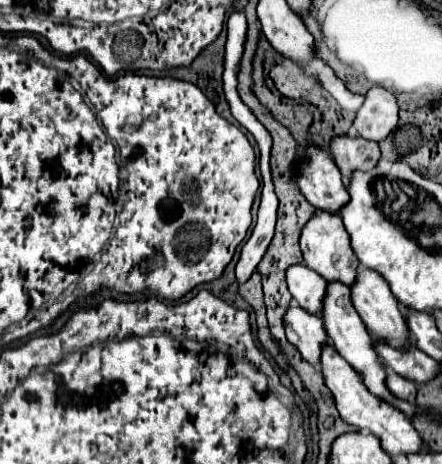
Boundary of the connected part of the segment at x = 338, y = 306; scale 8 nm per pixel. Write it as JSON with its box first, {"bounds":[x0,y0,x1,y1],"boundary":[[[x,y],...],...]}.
{"bounds":[324,282,420,416],"boundary":[[[328,282],[328,298],[324,298],[324,328],[326,328],[326,334],[328,338],[332,340],[332,344],[336,346],[336,350],[362,374],[364,378],[364,384],[368,386],[368,390],[372,390],[372,394],[376,394],[378,398],[384,398],[386,402],[394,404],[396,408],[404,410],[406,416],[412,416],[416,412],[420,412],[418,406],[410,404],[410,402],[404,402],[404,400],[396,400],[386,384],[384,384],[384,378],[386,378],[386,372],[384,372],[384,364],[380,360],[380,356],[374,352],[372,348],[372,338],[364,326],[364,322],[360,320],[360,316],[356,314],[354,306],[352,306],[352,300],[350,300],[350,288],[348,286],[340,286],[340,282]]]}

